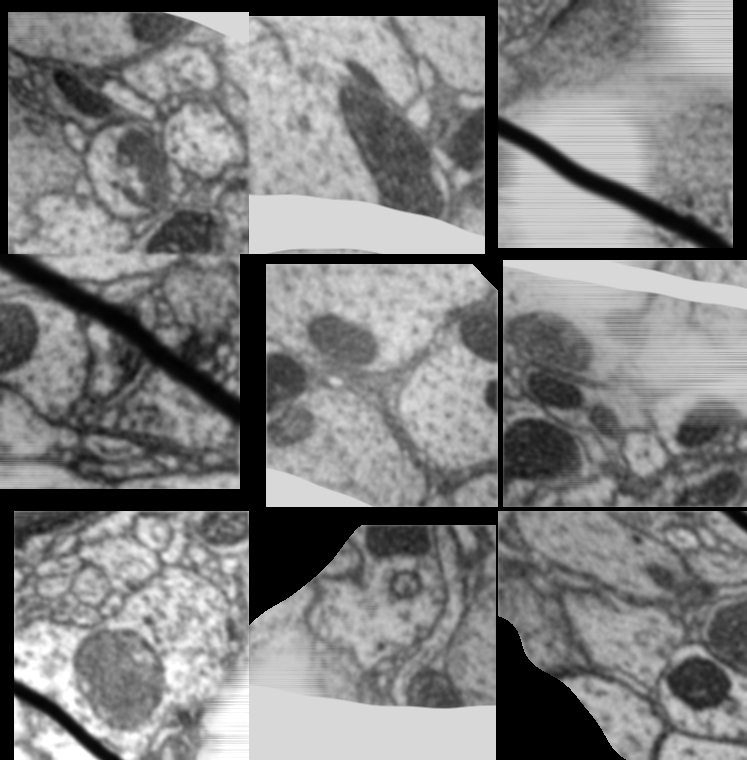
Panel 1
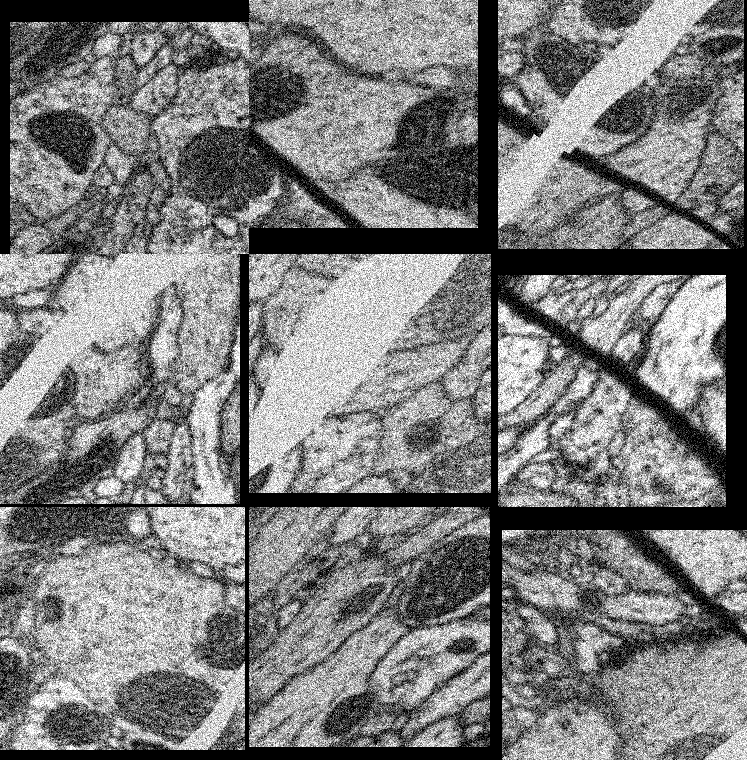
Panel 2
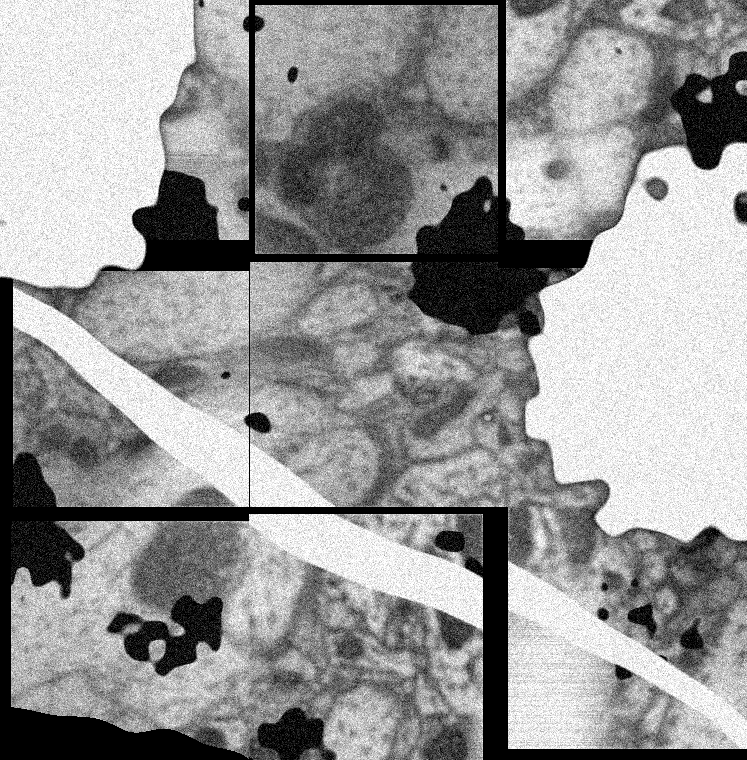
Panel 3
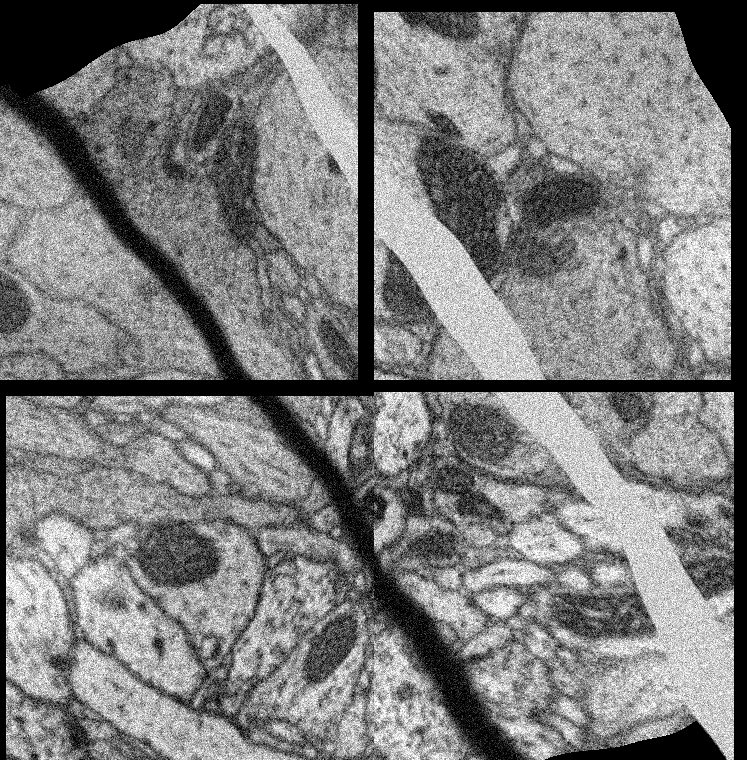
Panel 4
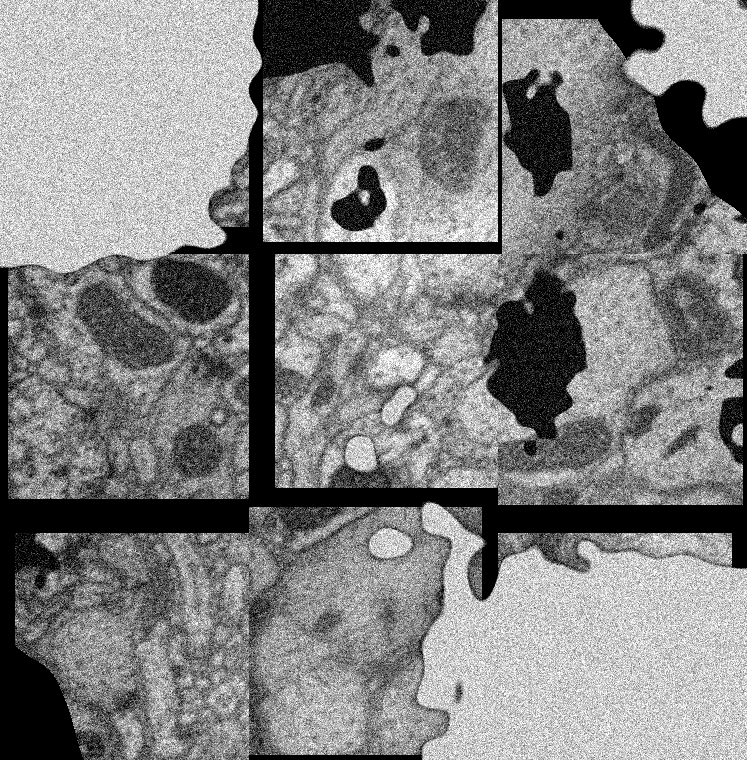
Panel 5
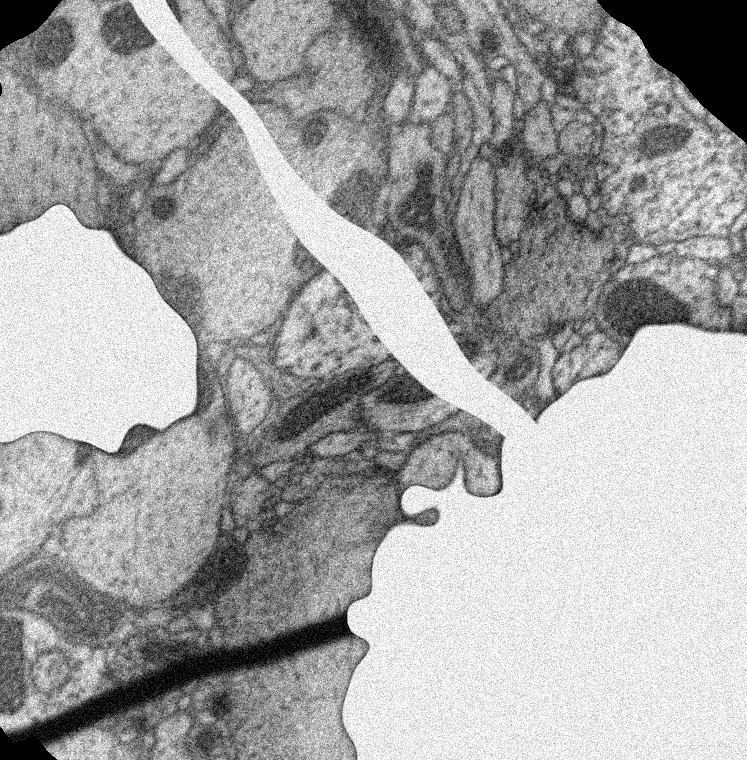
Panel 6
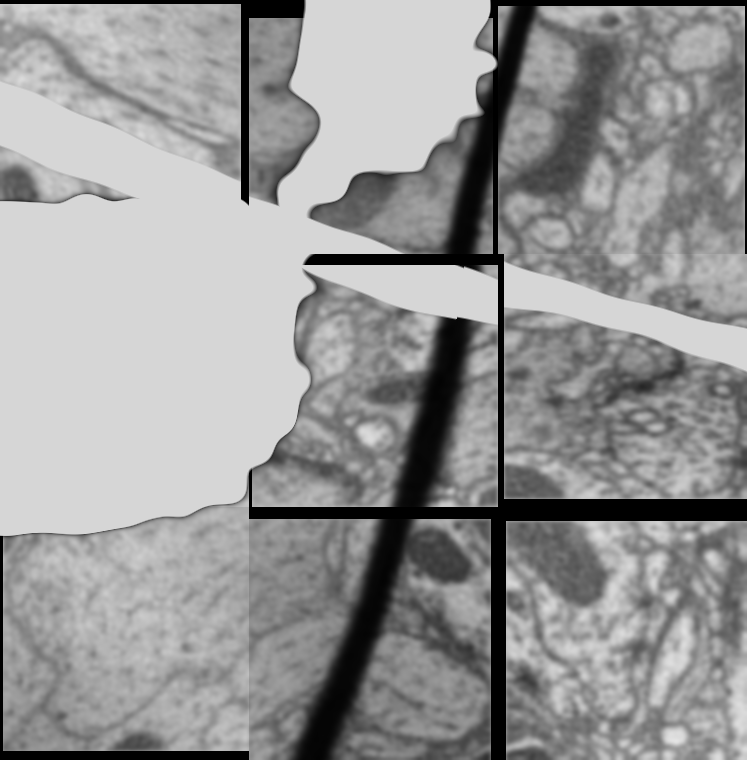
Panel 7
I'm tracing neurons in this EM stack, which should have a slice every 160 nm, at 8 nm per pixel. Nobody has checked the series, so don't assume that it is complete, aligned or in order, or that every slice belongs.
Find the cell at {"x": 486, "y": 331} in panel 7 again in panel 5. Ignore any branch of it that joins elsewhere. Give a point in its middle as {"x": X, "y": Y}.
{"x": 237, "y": 583}

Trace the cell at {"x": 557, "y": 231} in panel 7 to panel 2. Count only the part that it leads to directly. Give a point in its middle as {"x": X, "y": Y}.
{"x": 131, "y": 463}

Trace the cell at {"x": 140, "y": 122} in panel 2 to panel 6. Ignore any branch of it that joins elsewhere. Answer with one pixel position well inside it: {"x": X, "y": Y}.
{"x": 575, "y": 141}

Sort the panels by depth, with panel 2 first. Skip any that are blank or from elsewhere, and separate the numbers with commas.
2, 1, 4, 6, 7, 5, 3

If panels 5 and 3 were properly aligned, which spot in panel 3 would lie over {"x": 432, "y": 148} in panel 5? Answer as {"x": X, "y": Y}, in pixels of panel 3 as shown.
{"x": 209, "y": 565}

